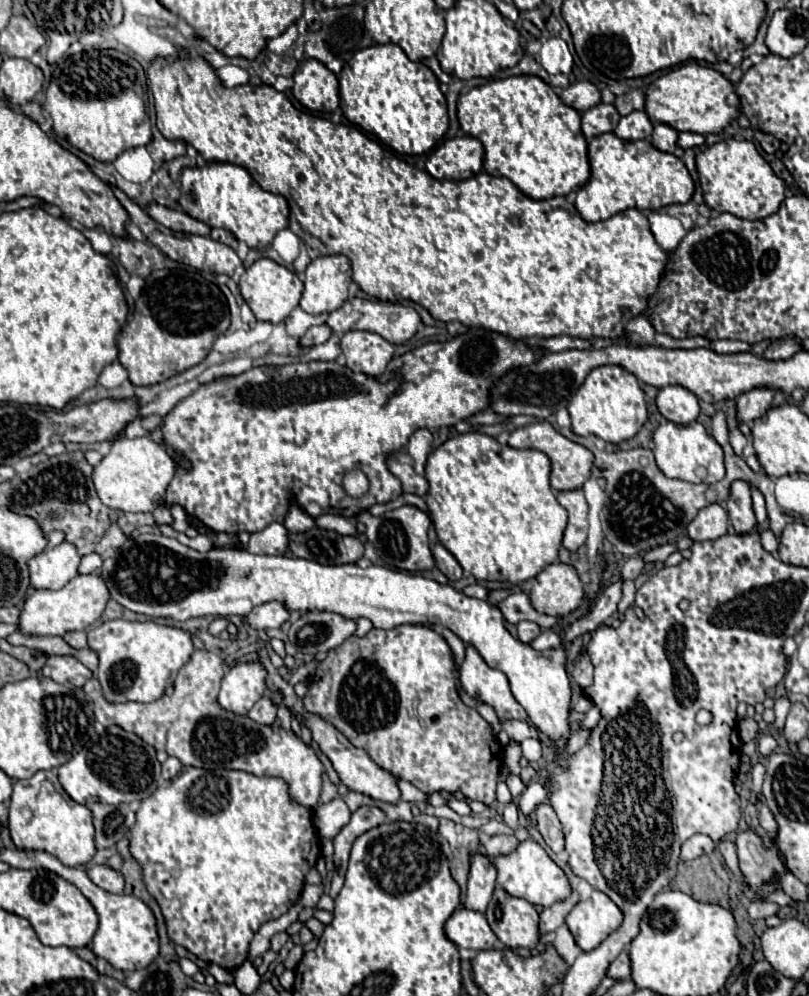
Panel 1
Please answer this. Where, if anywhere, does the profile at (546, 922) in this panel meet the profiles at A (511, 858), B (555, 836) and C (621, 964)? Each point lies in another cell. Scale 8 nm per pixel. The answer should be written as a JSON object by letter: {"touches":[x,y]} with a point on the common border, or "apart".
{"A":{"touches":[559,900]},"B":"apart","C":"apart"}

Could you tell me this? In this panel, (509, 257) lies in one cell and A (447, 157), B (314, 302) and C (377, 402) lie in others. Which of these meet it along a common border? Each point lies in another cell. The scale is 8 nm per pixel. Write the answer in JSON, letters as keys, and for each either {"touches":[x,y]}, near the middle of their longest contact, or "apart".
{"A":{"touches":[451,179]},"B":{"touches":[346,258]},"C":{"touches":[497,332]}}

